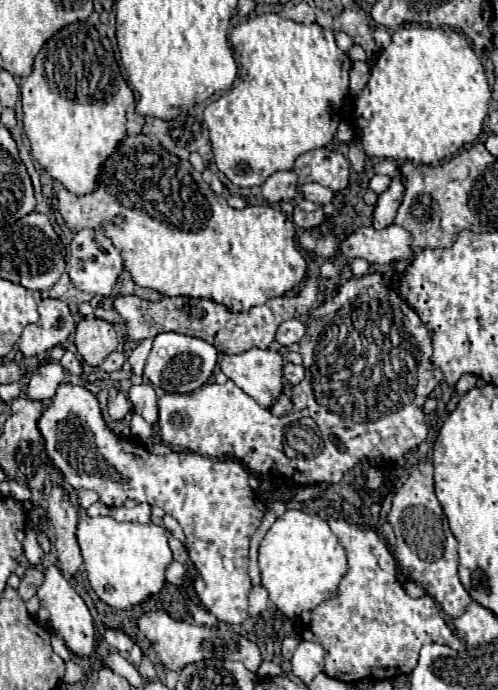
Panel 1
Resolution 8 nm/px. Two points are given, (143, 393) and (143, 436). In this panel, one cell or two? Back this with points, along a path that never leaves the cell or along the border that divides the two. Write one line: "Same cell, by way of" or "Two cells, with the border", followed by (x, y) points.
Two cells, with the border (133, 413), (140, 414), (140, 416), (142, 416), (142, 418), (144, 418), (144, 420), (148, 422), (148, 424), (155, 426)

